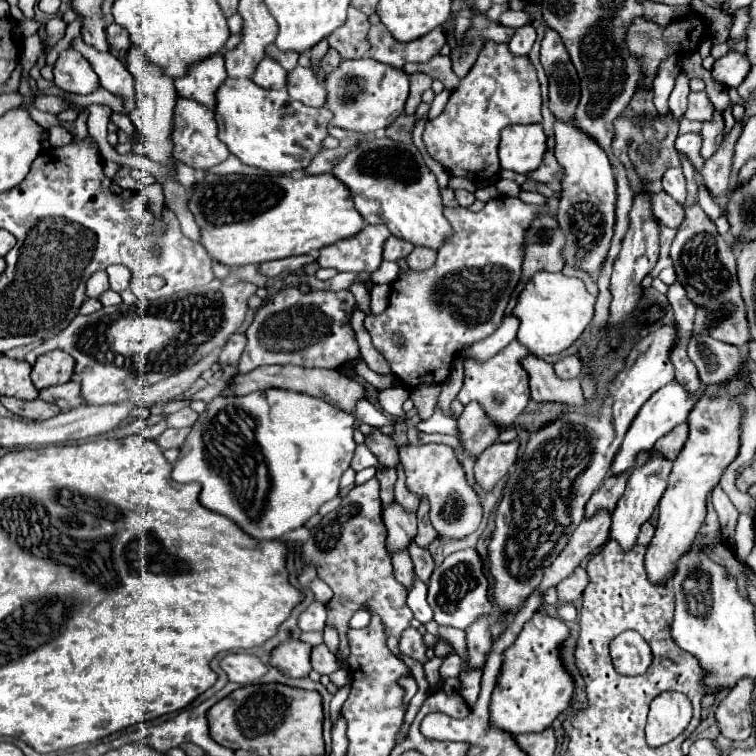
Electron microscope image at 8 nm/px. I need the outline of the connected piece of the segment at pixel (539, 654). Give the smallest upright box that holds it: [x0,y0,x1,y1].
[489,611,573,735]

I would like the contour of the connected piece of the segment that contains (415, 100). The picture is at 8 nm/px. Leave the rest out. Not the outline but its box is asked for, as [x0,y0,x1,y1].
[405,73,433,115]

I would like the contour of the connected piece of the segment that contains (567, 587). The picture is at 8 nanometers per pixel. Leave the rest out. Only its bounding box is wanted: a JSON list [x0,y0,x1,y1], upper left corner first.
[557,567,589,603]

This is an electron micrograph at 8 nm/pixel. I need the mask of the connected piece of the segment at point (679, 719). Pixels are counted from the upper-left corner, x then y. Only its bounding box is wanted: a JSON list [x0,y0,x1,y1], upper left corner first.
[645,691,691,747]

